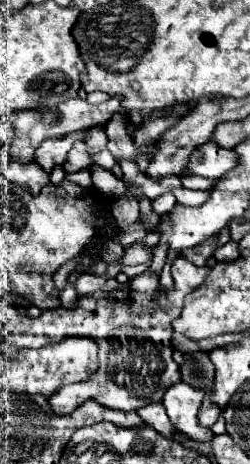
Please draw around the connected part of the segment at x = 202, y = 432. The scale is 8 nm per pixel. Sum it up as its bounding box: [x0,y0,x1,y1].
[163,381,215,443]

